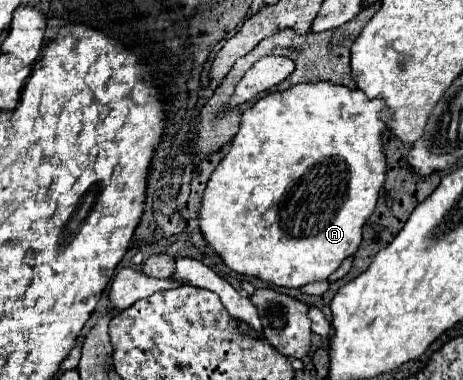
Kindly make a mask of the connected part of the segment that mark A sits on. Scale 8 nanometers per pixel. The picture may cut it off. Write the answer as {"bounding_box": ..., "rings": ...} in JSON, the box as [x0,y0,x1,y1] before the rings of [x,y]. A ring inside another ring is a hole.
{"bounding_box":[198,82,386,288],"rings":[[[314,82],[314,84],[298,84],[292,86],[290,90],[284,92],[272,92],[262,96],[252,108],[248,108],[242,114],[240,130],[234,136],[228,154],[222,158],[218,168],[212,172],[208,186],[202,196],[202,206],[198,212],[198,224],[200,232],[206,240],[206,244],[222,258],[222,262],[234,270],[236,274],[242,276],[254,276],[260,278],[268,284],[274,284],[278,288],[302,288],[308,282],[314,280],[326,280],[340,264],[344,258],[352,256],[360,242],[362,242],[362,226],[370,218],[370,214],[376,208],[378,192],[384,184],[384,174],[386,174],[386,160],[382,154],[382,132],[386,130],[386,124],[378,118],[384,108],[384,102],[380,98],[368,100],[362,90],[354,88],[344,88],[344,86],[334,86],[330,82]]]}

